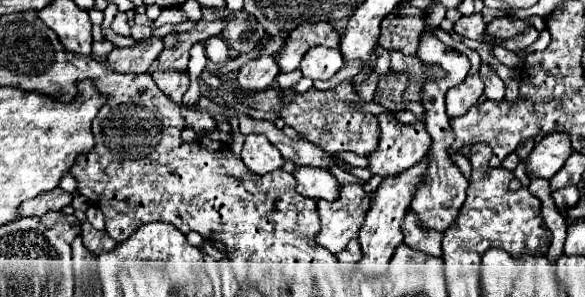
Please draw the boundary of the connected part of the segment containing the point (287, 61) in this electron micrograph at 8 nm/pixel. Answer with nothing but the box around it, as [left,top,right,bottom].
[276,21,340,73]

